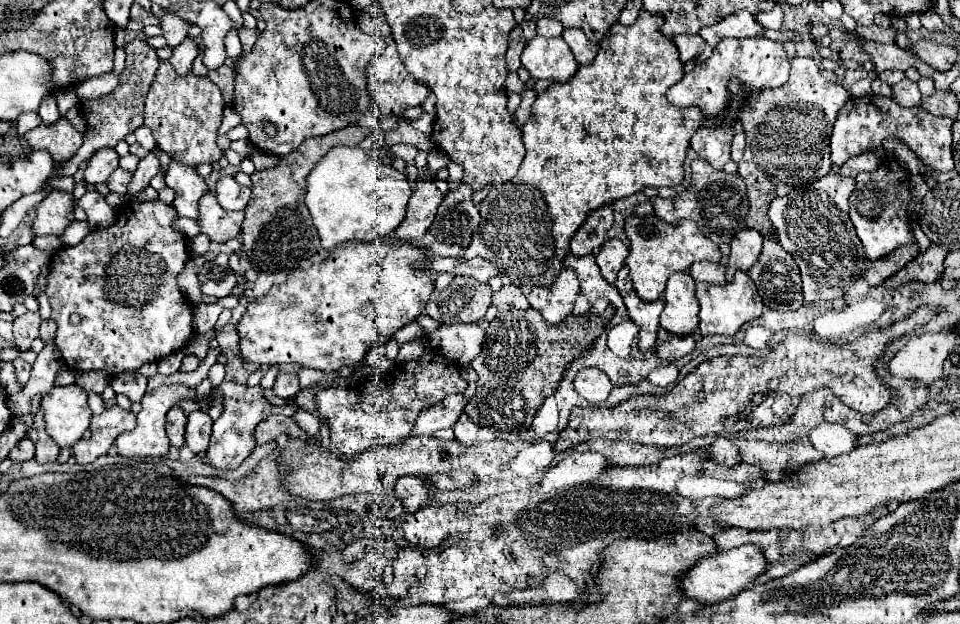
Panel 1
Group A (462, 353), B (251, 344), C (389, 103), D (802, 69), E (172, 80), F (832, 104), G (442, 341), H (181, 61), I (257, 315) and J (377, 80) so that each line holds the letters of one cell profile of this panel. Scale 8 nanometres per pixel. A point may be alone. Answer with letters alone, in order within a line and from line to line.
A G
B I
C J
D F
E
H

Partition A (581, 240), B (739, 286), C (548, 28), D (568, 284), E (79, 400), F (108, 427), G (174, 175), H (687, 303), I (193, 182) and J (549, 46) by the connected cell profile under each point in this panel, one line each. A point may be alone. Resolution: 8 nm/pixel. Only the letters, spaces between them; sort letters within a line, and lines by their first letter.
A
B
C
D
E
F
G I
H
J

